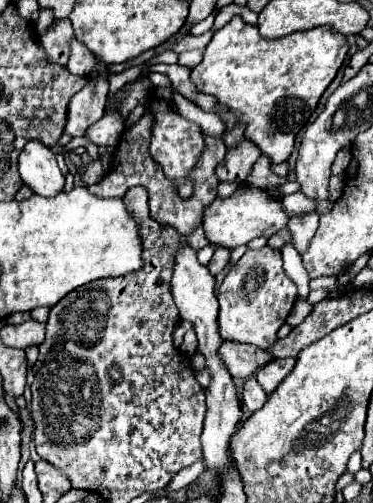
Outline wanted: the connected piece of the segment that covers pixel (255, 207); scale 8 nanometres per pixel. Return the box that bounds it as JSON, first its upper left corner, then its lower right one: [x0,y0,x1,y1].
[203,187,289,249]

